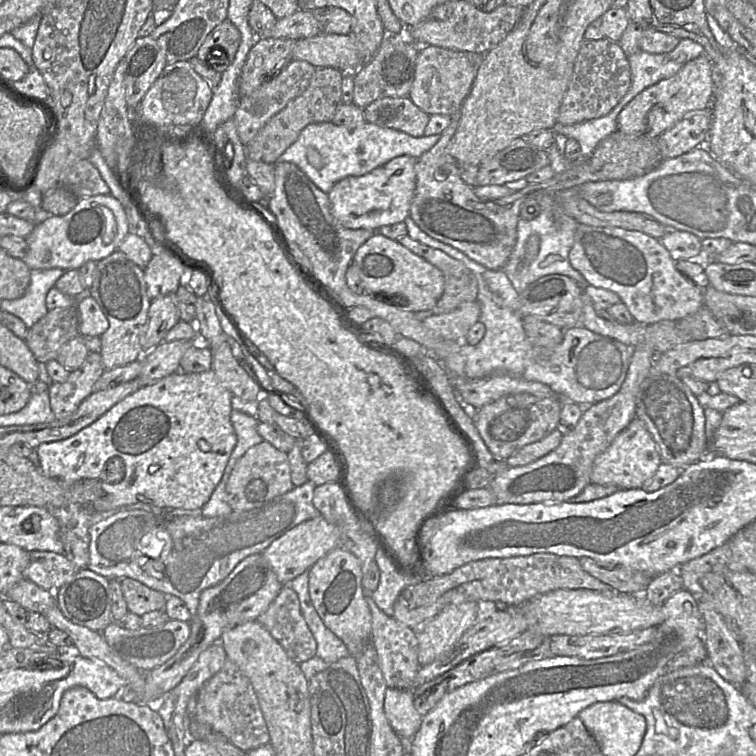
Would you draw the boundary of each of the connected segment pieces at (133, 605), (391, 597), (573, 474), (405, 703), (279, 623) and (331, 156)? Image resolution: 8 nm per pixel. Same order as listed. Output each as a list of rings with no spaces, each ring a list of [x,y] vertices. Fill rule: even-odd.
[[[123,578],[120,583],[129,612],[141,617],[146,613],[164,609],[167,596],[162,592],[131,578]]]
[[[377,549],[375,562],[380,572],[380,578],[371,598],[386,615],[392,617],[398,595],[412,582],[393,566],[381,550]]]
[[[648,345],[633,348],[629,369],[620,390],[609,399],[584,406],[577,425],[563,436],[555,450],[532,463],[509,467],[494,475],[489,489],[495,496],[496,505],[566,502],[590,484],[595,458],[604,452],[636,417],[636,395],[653,367],[657,355]]]
[[[387,688],[384,712],[391,727],[400,738],[412,739],[423,719],[414,706],[412,690]]]
[[[283,585],[257,620],[282,646],[288,657],[301,664],[316,656],[317,643],[300,609],[297,593]]]
[[[319,122],[307,125],[297,140],[278,158],[277,162],[290,162],[298,166],[321,191],[328,193],[341,179],[348,176],[362,176],[399,156],[419,158],[430,150],[441,135],[413,137],[402,131],[383,128],[365,122],[355,128]],[[308,148],[316,149],[322,157],[322,167],[315,168],[306,157]]]

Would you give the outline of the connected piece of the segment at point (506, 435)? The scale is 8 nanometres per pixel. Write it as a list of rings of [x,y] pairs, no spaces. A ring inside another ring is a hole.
[[[527,393],[510,394],[473,412],[474,424],[490,452],[506,460],[522,447],[537,442],[557,428],[563,403]]]

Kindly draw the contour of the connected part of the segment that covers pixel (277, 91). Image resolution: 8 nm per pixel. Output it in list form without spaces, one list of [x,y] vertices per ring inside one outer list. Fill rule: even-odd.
[[[292,60],[273,79],[264,82],[251,94],[240,98],[234,119],[243,145],[247,145],[271,117],[280,112],[291,100],[300,96],[307,89],[315,71],[316,67],[307,61]]]

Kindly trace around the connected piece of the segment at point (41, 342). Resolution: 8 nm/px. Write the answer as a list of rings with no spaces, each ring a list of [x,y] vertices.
[[[75,306],[56,308],[28,329],[26,343],[37,362],[57,358],[61,347],[79,335],[79,315]]]

